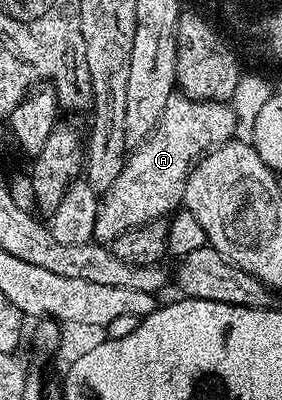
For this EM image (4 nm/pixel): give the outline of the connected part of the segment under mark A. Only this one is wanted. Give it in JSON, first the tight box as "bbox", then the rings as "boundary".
{"bbox":[92,94,237,245],"boundary":[[[174,94],[167,102],[157,123],[157,131],[150,134],[142,144],[136,145],[128,153],[119,178],[104,193],[97,209],[92,239],[102,245],[112,245],[115,238],[126,234],[135,227],[141,227],[152,220],[160,220],[178,211],[185,198],[185,183],[189,169],[209,151],[210,148],[225,143],[234,135],[237,128],[237,116],[229,109],[230,105],[216,100],[190,100],[188,96]]]}

